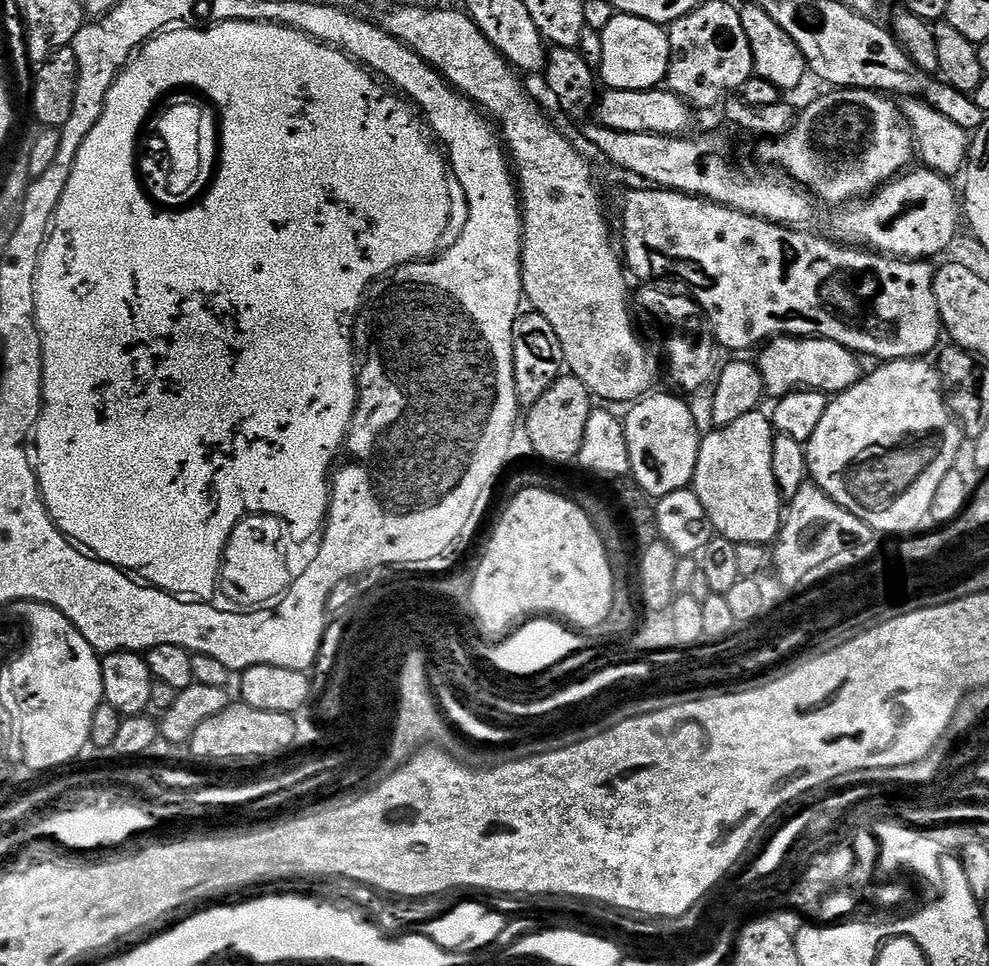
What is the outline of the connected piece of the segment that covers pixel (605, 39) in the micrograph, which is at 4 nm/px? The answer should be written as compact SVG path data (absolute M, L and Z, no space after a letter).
M618 14L600 31L602 62L599 79L605 89L646 90L661 87L667 81L670 66L670 42L661 25L646 18Z

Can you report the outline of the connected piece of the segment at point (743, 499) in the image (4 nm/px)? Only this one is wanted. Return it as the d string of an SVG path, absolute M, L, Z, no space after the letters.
M757 410L746 414L742 418L738 418L738 422L730 422L730 426L725 428L713 427L712 433L705 435L700 442L698 450L698 462L694 466L694 474L690 485L691 491L698 498L698 502L702 502L702 506L708 515L708 522L711 531L717 536L725 536L732 544L745 544L746 542L754 542L755 544L771 545L776 537L780 535L780 526L782 523L782 497L776 488L776 479L774 478L774 458L772 457L772 442L774 439L774 429L771 419L767 415L763 416L763 411Z

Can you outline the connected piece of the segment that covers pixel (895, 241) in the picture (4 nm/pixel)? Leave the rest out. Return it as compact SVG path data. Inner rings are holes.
M927 166L919 167L905 171L871 196L837 211L840 213L832 220L835 239L906 260L933 258L946 251L956 236L956 227L962 224L958 192L952 189L953 181L949 177Z

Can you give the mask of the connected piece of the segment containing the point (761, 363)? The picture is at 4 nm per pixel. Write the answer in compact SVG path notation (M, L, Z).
M777 336L769 339L759 352L758 367L764 380L764 391L772 398L785 396L788 392L801 388L812 388L815 392L825 394L839 394L850 390L850 386L857 384L862 375L857 353L826 338Z

